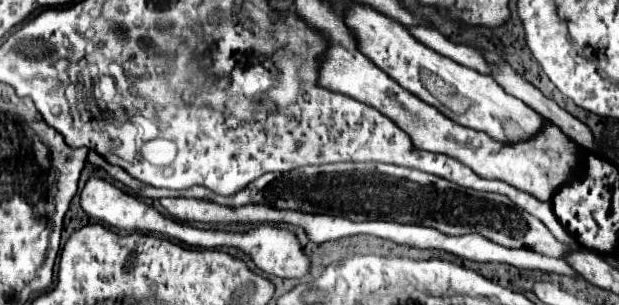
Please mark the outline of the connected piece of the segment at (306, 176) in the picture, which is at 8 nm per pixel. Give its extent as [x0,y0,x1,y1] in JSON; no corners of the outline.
[187,162,567,258]

